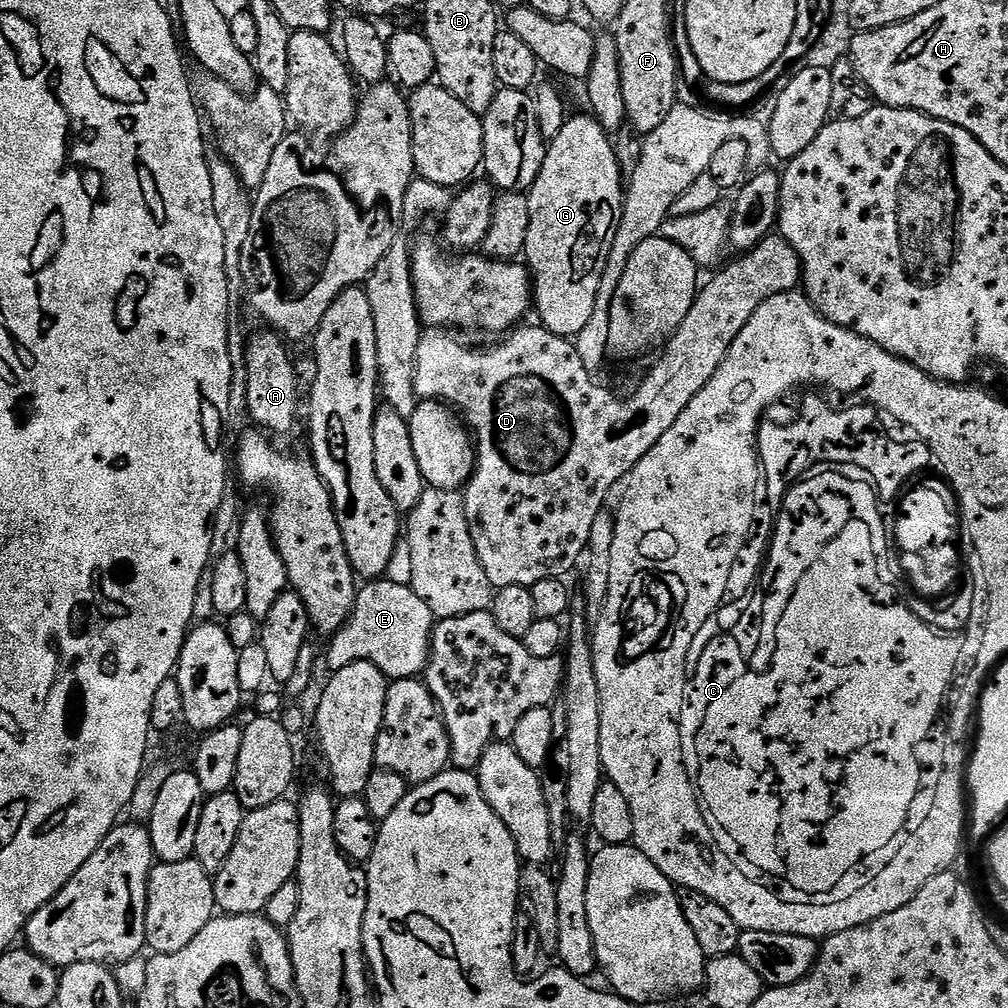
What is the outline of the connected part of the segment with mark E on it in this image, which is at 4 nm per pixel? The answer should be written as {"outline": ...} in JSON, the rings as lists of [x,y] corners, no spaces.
{"outline":[[[388,579],[365,583],[357,591],[356,605],[348,616],[348,623],[331,641],[332,649],[326,652],[326,664],[328,660],[332,672],[359,660],[369,660],[393,681],[419,677],[428,667],[434,627],[431,608],[407,583]]]}

